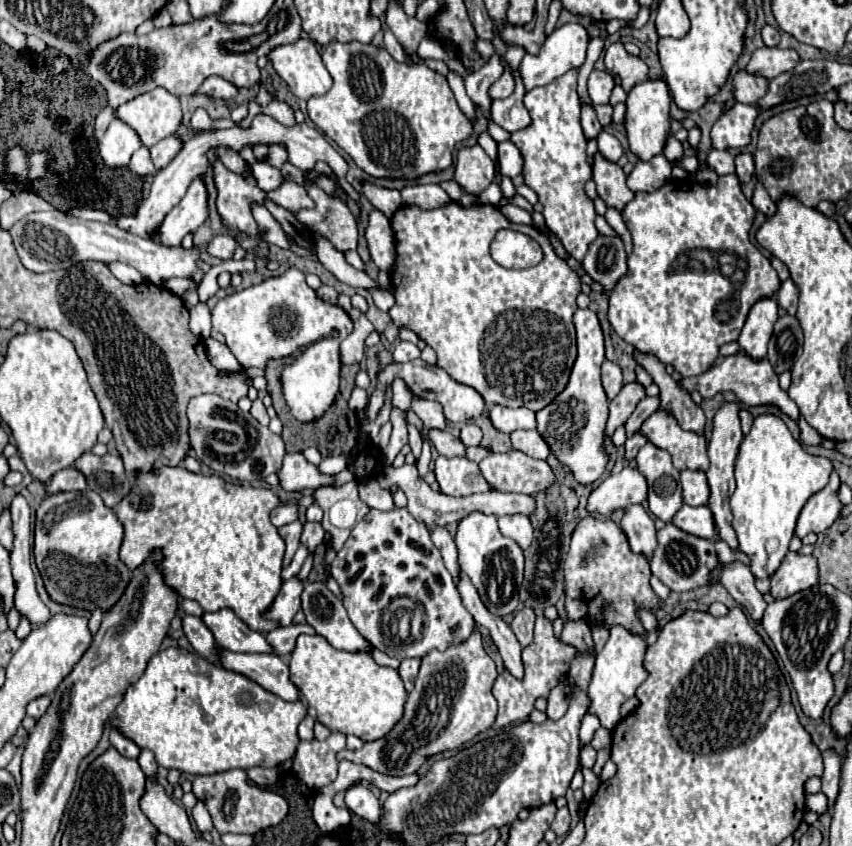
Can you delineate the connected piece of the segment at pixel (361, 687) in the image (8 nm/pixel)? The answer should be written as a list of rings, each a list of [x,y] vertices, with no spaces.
[[[301,635],[291,653],[289,669],[301,697],[311,709],[317,709],[317,719],[331,731],[355,735],[363,741],[377,741],[403,717],[407,691],[399,673],[391,667],[377,665],[367,653],[337,651],[321,635]]]

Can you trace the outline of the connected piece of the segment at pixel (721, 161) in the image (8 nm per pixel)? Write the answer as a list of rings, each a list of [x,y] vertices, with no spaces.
[[[711,149],[707,153],[705,159],[707,167],[711,167],[717,175],[731,175],[735,173],[735,163],[733,163],[733,155],[729,151],[719,151],[719,149]]]

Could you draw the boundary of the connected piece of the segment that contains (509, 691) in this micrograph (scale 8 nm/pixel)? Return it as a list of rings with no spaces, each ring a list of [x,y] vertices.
[[[537,617],[535,623],[535,639],[529,647],[523,649],[523,665],[525,665],[525,677],[523,679],[513,679],[509,671],[497,677],[493,685],[493,697],[499,703],[499,713],[495,719],[493,727],[505,727],[515,721],[527,721],[529,713],[533,711],[533,703],[537,697],[549,697],[549,691],[557,685],[559,677],[569,671],[571,659],[577,655],[577,649],[571,645],[561,643],[553,635],[553,625],[547,617]]]

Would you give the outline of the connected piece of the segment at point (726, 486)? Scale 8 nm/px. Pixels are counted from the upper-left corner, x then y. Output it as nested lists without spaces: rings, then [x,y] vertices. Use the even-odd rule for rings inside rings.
[[[731,401],[731,403],[723,403],[713,419],[713,435],[709,439],[707,445],[707,453],[711,459],[711,467],[707,471],[707,479],[709,479],[709,487],[711,487],[711,497],[709,497],[709,509],[713,511],[715,517],[715,525],[719,529],[719,535],[723,537],[723,541],[729,543],[731,549],[737,547],[737,539],[735,539],[735,531],[731,527],[731,509],[729,509],[729,497],[735,491],[735,477],[733,477],[733,465],[739,453],[739,445],[743,441],[743,433],[741,433],[741,423],[739,423],[739,411],[741,411],[741,403],[739,401]]]

